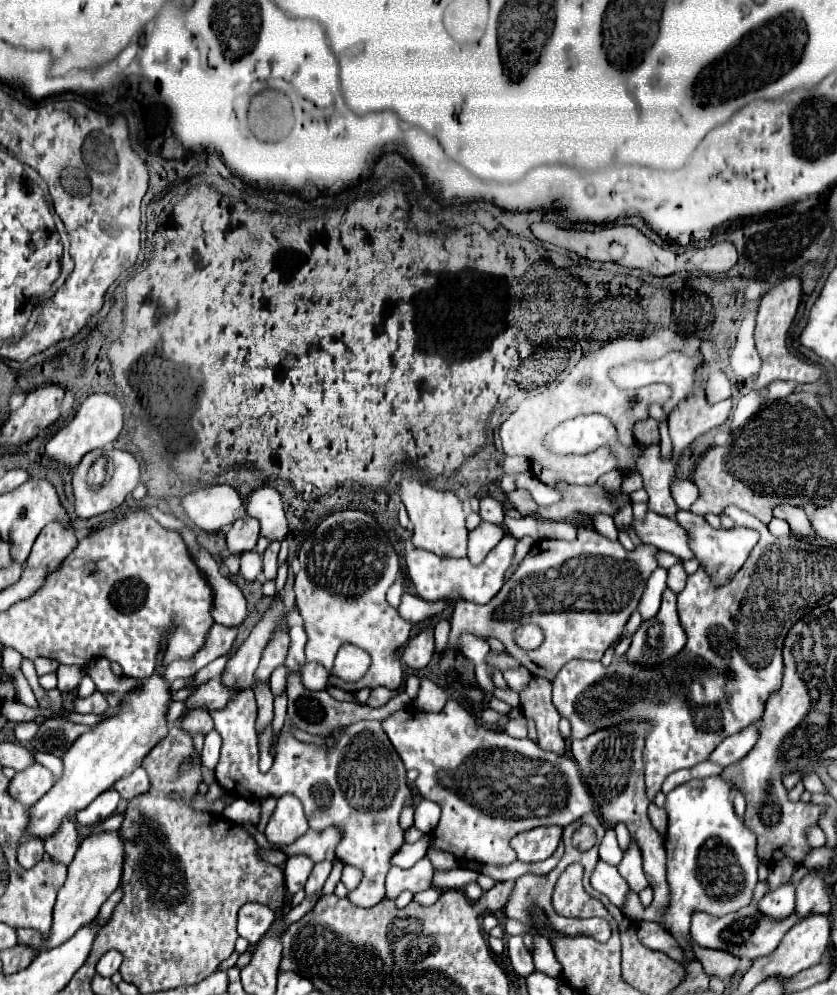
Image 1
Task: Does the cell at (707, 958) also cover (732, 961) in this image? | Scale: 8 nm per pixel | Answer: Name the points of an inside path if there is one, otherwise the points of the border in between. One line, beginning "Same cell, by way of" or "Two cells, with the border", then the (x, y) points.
Same cell, by way of (720, 957)

